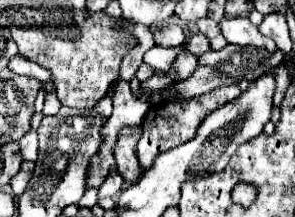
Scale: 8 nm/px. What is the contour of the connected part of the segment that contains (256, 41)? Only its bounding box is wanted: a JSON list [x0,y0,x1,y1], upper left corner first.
[221,18,277,52]

